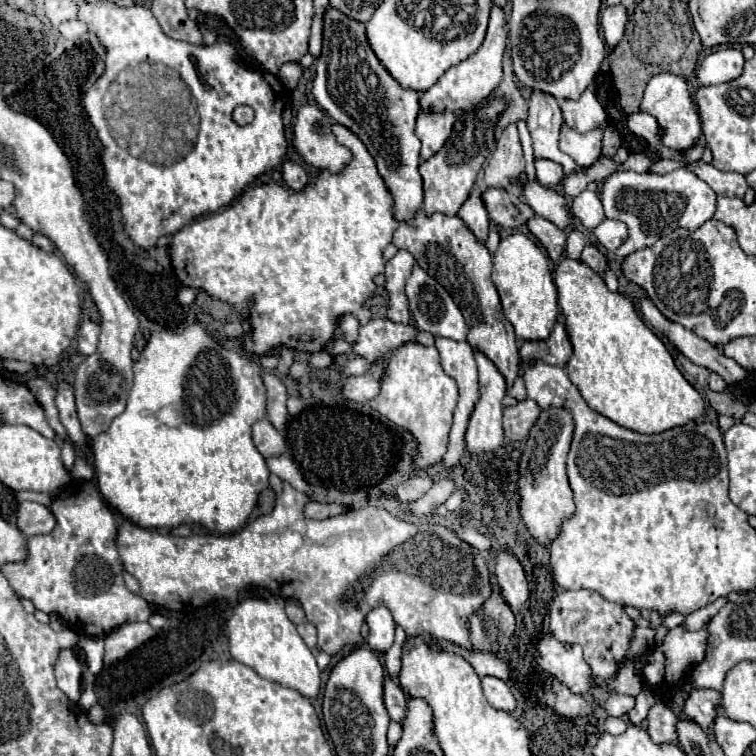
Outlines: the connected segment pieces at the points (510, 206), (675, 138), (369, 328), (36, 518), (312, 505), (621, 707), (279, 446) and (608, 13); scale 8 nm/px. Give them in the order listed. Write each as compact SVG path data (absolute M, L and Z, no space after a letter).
M488 188L480 198L486 206L488 218L502 228L518 228L534 216L534 210L526 202L518 200L518 194L514 190Z
M658 74L658 76L654 76L648 82L646 90L644 90L640 110L652 114L658 120L660 128L664 130L662 144L666 148L686 150L686 148L690 148L698 142L698 136L702 132L702 122L698 118L698 112L696 112L696 106L692 102L692 98L690 98L688 84L680 76L676 76L676 74Z
M378 318L360 326L358 342L352 348L354 348L354 354L364 356L366 360L374 362L376 358L384 356L392 348L408 342L412 336L416 336L414 326L396 324L388 318Z
M20 502L18 506L18 528L26 536L50 534L56 526L54 514L36 502Z
M308 502L306 508L304 508L304 514L306 518L314 518L314 520L324 520L324 518L330 518L330 516L336 516L344 512L344 506L340 504L322 504L322 502Z
M610 692L610 696L604 702L604 710L610 716L626 716L632 708L634 708L634 696L628 696L628 694Z
M258 420L254 422L252 426L252 440L254 440L254 446L258 448L258 452L268 458L268 456L276 456L276 454L282 454L284 452L284 436L274 430L274 426L270 426L270 422L264 420Z
M622 4L618 6L608 6L602 16L600 16L600 26L602 26L602 32L604 32L604 40L610 48L614 48L622 36L624 36L624 28L626 28L626 22L628 22L628 14L626 14L626 8Z

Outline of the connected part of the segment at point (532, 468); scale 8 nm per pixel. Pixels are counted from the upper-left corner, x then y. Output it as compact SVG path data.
M542 410L540 418L530 430L530 436L522 452L522 460L518 464L516 494L520 518L528 532L534 536L534 540L542 546L550 546L554 542L554 538L560 534L562 522L574 516L576 510L566 476L566 456L570 450L572 432L574 422L568 410Z

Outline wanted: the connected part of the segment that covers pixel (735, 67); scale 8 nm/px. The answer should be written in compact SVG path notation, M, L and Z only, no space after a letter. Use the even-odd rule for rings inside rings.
M724 48L706 56L700 62L696 74L702 86L716 86L738 78L742 74L742 68L744 68L742 52L738 48Z

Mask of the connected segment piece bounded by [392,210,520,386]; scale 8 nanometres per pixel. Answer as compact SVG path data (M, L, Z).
M418 210L412 220L400 222L400 226L394 232L392 244L396 248L408 250L416 258L416 262L448 290L448 294L462 310L462 316L466 318L468 324L466 342L472 348L482 350L504 374L508 386L512 386L512 382L520 376L518 346L516 346L514 328L506 320L496 286L490 280L494 264L486 246L478 242L474 234L466 230L466 226L462 226L462 220L458 216L450 216L450 218L444 214L426 216L422 210Z

